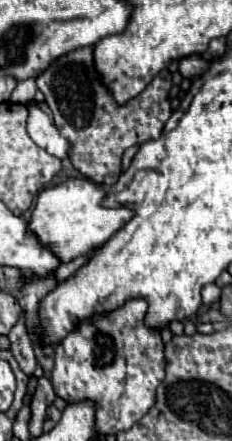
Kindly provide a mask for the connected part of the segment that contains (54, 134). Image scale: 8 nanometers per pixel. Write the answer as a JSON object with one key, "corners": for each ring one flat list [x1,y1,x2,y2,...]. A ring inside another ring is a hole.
{"corners":[[27,102,27,110,29,110,29,118,27,118,27,134,31,136,31,140,45,148,49,154,57,156,57,158,65,158,67,156,67,148,69,142,59,136,53,118,47,116,35,102]]}

